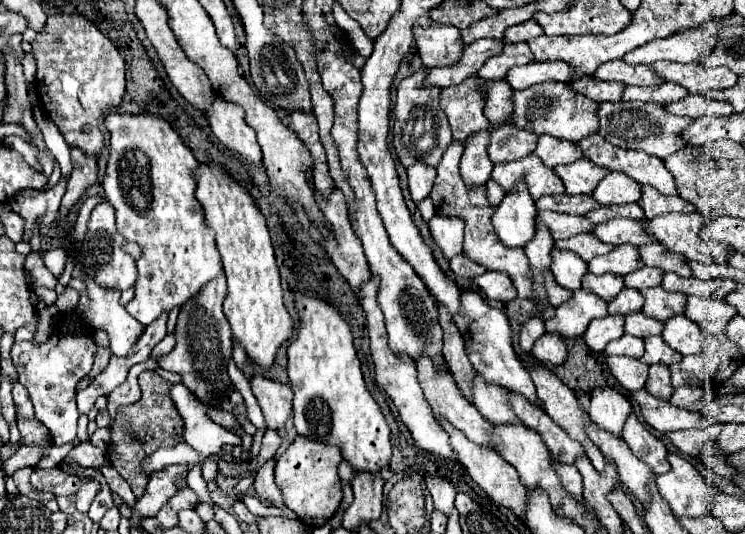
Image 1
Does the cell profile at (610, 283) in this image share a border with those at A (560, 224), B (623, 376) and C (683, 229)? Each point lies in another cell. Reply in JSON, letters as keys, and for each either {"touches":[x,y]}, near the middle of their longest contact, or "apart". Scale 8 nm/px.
{"A":"apart","B":"apart","C":"apart"}

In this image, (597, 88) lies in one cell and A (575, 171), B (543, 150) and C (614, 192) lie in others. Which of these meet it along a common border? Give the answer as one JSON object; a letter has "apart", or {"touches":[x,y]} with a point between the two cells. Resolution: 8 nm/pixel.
{"A":"apart","B":"apart","C":"apart"}

